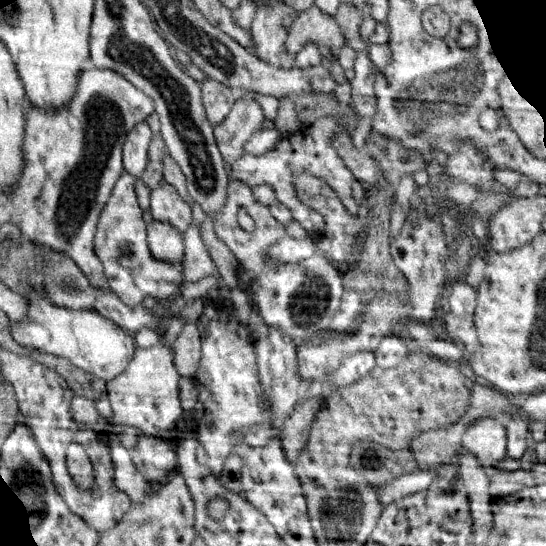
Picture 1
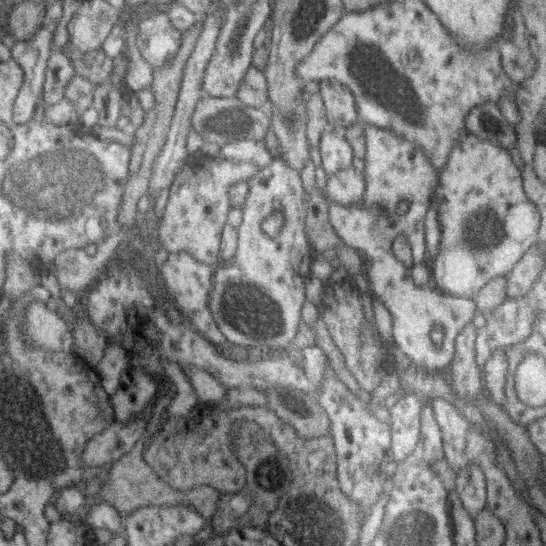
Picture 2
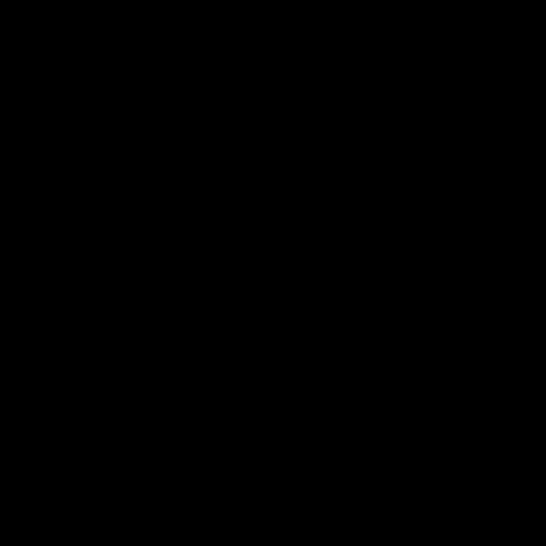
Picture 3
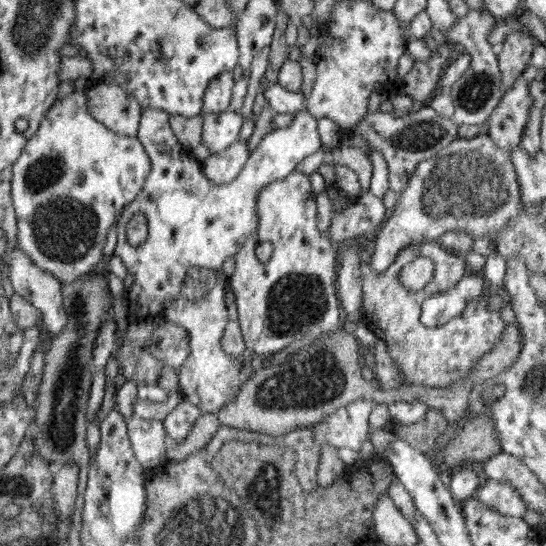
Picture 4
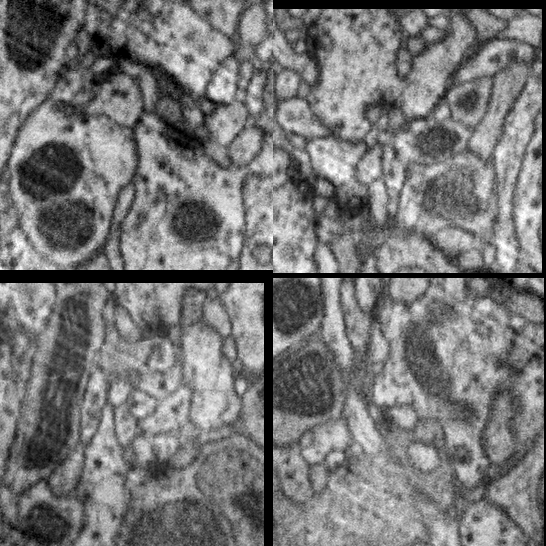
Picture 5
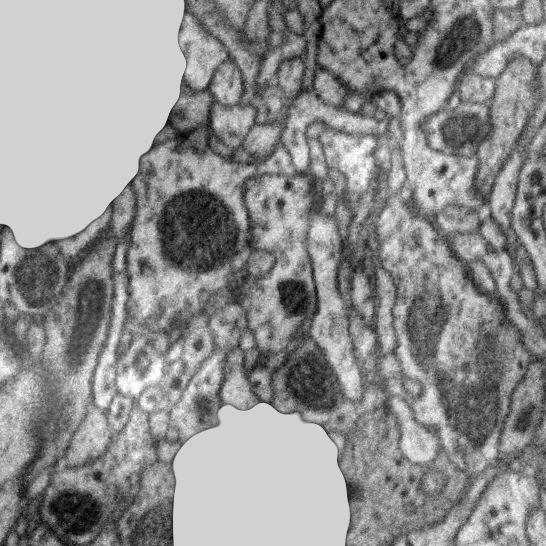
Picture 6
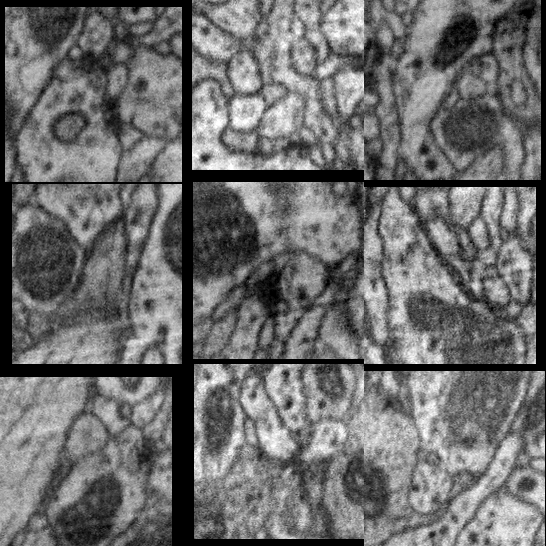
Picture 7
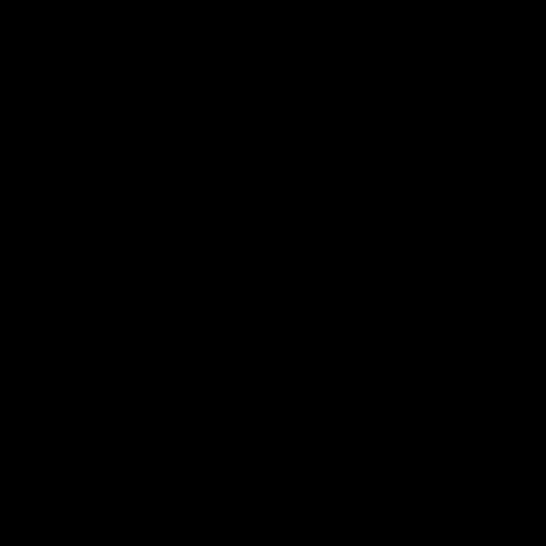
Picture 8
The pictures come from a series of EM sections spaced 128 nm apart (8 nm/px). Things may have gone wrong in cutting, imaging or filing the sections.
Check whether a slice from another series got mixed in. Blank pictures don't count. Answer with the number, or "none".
none

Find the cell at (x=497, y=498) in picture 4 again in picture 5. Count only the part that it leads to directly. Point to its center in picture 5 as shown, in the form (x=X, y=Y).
(x=517, y=493)

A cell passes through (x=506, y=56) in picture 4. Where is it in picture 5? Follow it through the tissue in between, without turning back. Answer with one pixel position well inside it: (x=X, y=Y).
(x=506, y=86)

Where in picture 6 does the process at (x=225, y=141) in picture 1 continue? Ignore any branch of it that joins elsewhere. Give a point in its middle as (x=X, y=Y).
(x=460, y=132)

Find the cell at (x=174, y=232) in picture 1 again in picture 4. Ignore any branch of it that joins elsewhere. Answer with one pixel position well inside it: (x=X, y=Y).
(x=223, y=168)

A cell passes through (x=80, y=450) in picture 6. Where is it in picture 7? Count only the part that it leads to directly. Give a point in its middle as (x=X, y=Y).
(x=88, y=435)

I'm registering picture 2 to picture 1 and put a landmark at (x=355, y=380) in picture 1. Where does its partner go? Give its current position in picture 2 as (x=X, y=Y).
(x=243, y=405)

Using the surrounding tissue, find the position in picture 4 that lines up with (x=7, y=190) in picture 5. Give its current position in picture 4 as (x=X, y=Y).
(x=7, y=194)

